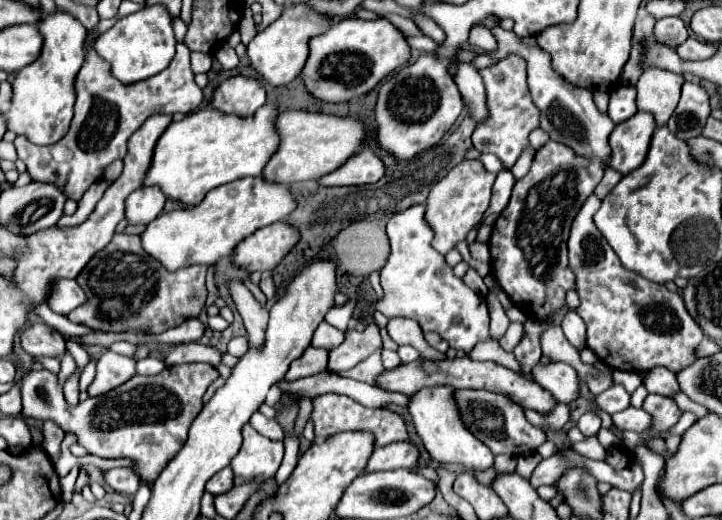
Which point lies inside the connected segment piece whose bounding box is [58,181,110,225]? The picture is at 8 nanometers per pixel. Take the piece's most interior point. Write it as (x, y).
(96, 190)

